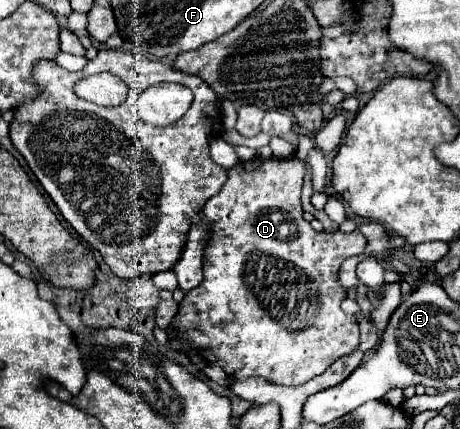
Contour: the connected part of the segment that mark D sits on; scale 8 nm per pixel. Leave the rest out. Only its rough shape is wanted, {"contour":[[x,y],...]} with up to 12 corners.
{"contour":[[305,164],[229,170],[169,326],[233,380],[299,386],[359,346],[359,230],[303,218]]}

